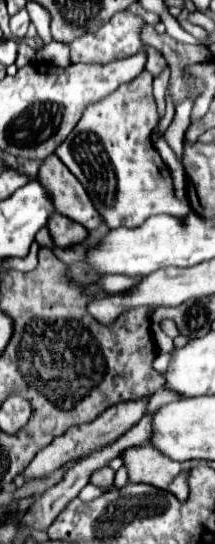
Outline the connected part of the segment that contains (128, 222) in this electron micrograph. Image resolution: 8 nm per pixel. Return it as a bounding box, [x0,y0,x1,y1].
[56,70,192,228]

